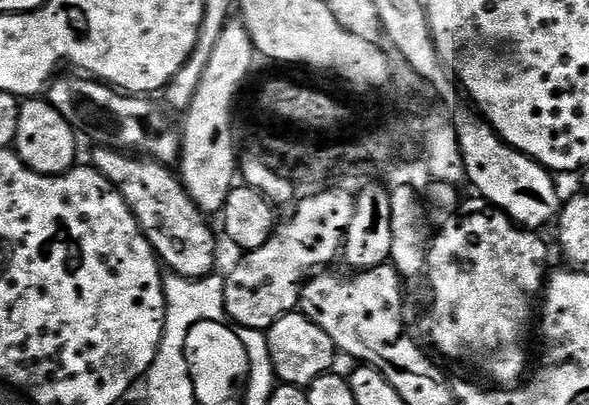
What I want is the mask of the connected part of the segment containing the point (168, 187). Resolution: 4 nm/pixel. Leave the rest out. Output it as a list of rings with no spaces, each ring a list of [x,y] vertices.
[[[109,147],[95,148],[92,167],[104,175],[120,191],[120,195],[128,203],[134,218],[138,220],[138,226],[148,239],[148,243],[154,248],[158,260],[171,274],[179,277],[209,277],[215,272],[214,260],[218,257],[218,245],[214,242],[214,233],[210,230],[207,214],[198,208],[198,204],[186,193],[181,180],[170,174],[171,170],[160,161],[143,159],[138,155],[131,155],[125,151],[119,151]]]

